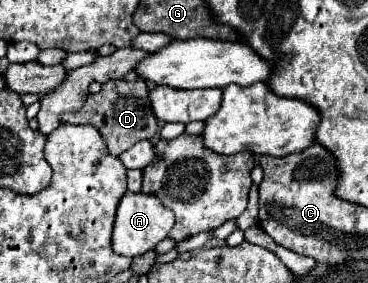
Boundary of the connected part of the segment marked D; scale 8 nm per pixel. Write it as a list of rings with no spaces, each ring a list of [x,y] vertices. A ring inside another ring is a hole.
[[[109,80],[109,82],[101,84],[101,90],[97,94],[87,96],[83,110],[79,110],[75,114],[61,116],[61,122],[93,124],[101,132],[101,136],[107,144],[107,150],[113,156],[119,156],[121,152],[129,150],[139,140],[153,138],[159,130],[159,120],[155,118],[153,108],[149,106],[149,88],[143,80],[137,80],[137,82]]]

